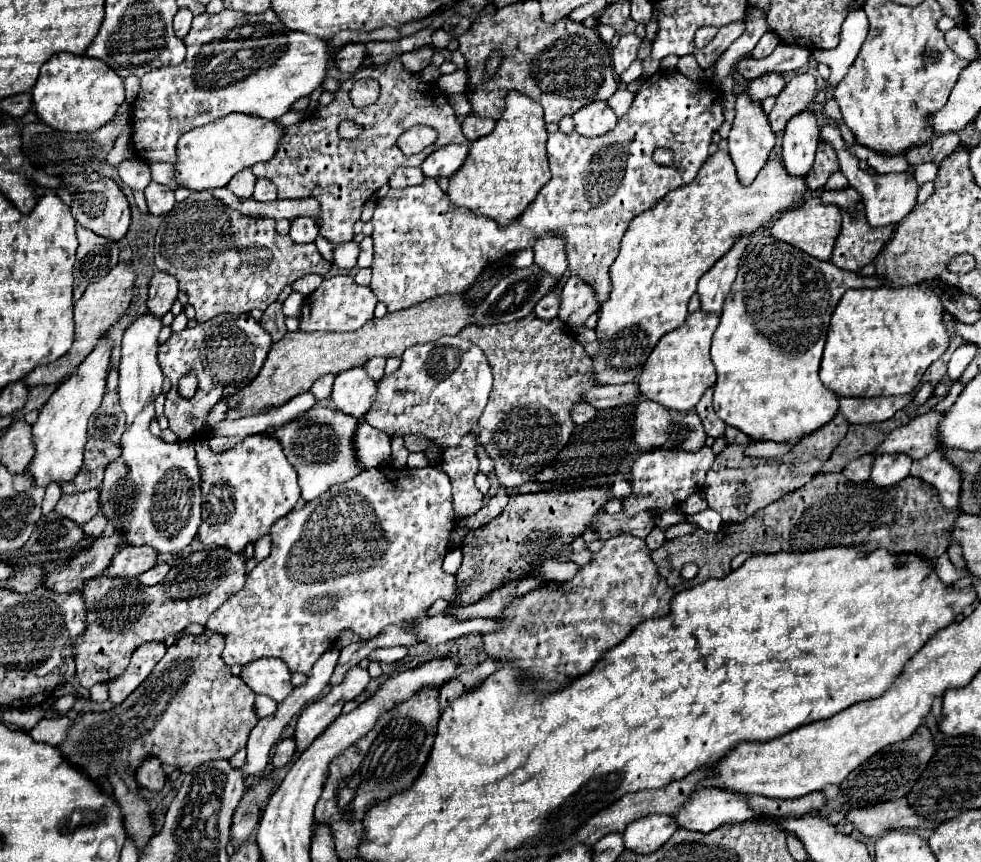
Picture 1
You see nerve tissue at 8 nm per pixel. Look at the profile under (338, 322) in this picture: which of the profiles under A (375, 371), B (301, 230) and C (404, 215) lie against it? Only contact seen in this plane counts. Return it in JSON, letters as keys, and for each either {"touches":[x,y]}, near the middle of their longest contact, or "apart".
{"A":"apart","B":"apart","C":{"touches":[374,293]}}

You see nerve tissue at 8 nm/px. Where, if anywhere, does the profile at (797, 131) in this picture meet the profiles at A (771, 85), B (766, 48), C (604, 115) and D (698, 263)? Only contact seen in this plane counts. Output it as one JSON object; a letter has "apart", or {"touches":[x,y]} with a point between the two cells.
{"A":"apart","B":"apart","C":"apart","D":{"touches":[788,170]}}

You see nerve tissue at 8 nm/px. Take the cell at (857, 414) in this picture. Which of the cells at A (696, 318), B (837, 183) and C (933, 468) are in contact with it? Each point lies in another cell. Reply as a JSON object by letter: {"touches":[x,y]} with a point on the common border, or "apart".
{"A":"apart","B":"apart","C":"apart"}

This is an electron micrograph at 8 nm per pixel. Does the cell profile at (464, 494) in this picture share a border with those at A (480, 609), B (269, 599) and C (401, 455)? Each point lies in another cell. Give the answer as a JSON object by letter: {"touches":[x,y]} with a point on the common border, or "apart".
{"A":"apart","B":{"touches":[451,490]},"C":"apart"}

